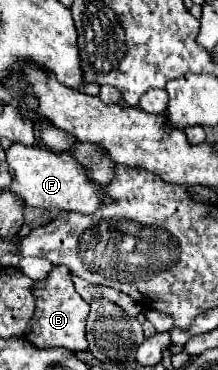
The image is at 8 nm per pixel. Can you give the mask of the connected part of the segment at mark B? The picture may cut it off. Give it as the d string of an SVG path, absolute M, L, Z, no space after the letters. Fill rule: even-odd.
M55 265L45 281L35 283L33 295L37 299L37 307L29 323L29 333L25 333L25 339L31 341L31 345L35 345L37 349L63 347L71 353L89 351L85 339L85 321L89 315L89 303L73 289L69 269L61 269L61 265Z

